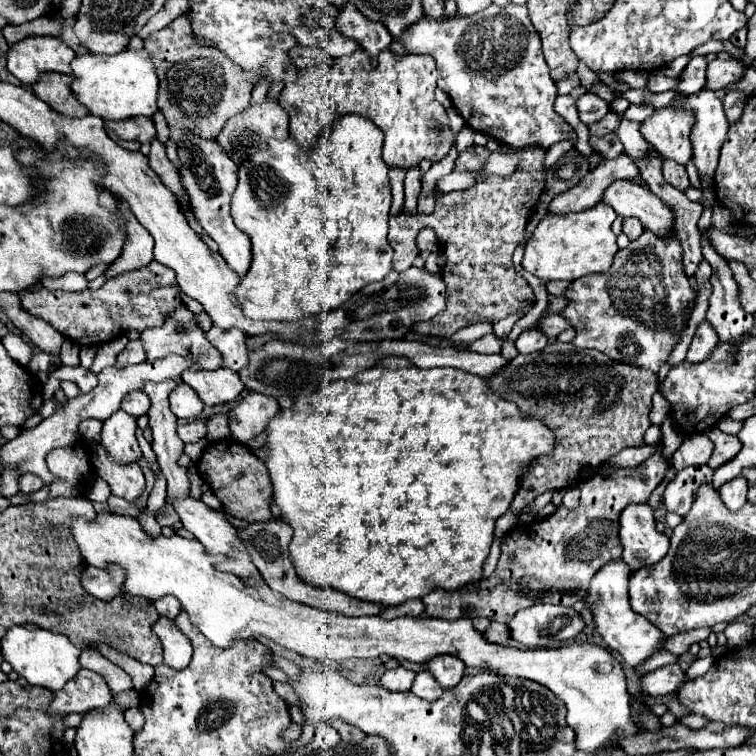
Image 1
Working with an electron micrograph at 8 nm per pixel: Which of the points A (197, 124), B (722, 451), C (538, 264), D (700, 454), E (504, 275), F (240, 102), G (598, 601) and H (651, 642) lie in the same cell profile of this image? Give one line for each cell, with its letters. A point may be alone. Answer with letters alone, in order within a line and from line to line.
A F
B
C
D
E
G H

